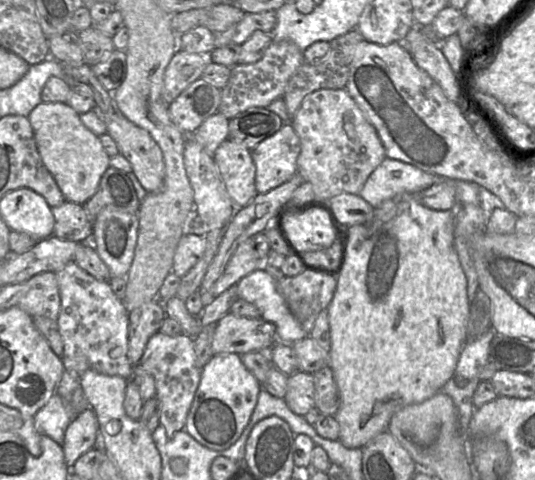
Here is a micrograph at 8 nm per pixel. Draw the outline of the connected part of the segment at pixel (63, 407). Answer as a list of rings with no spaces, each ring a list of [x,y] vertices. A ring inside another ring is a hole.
[[[55,393],[33,417],[36,430],[47,435],[62,446],[69,424],[75,416],[73,408],[58,393]]]

